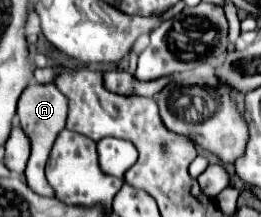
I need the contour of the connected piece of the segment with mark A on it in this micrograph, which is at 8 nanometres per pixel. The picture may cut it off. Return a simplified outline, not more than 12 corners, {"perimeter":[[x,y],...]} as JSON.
{"perimeter":[[29,83],[17,117],[31,139],[27,185],[55,197],[45,163],[65,129],[67,97]]}

